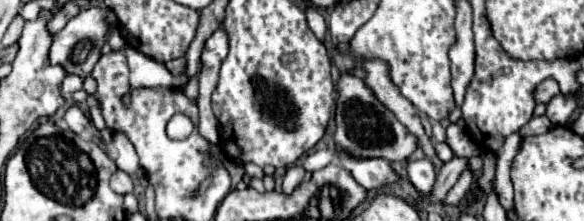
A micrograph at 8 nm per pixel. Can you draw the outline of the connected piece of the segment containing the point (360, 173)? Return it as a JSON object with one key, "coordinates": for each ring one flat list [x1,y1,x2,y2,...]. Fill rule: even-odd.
{"coordinates":[[336,151,336,155,340,157,342,167,348,169,350,175,368,191,400,181,400,175,384,159,354,159,340,151]]}

